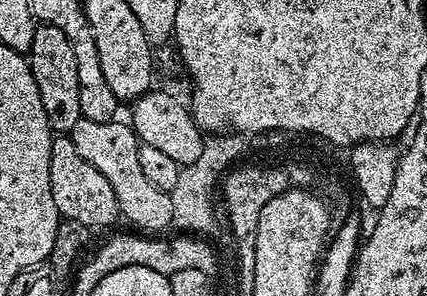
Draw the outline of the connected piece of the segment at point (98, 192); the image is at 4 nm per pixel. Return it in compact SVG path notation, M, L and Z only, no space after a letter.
M68 135L54 136L51 143L51 196L64 220L83 223L90 231L105 229L121 217L119 199L115 199L111 183L75 151L75 143L71 143Z

